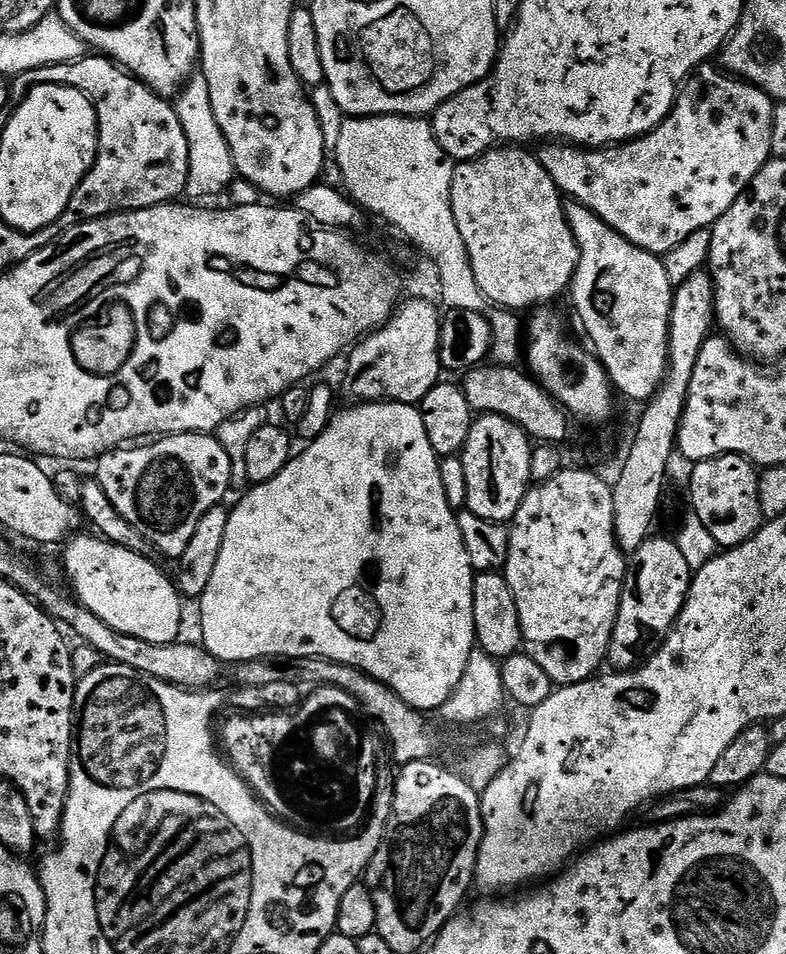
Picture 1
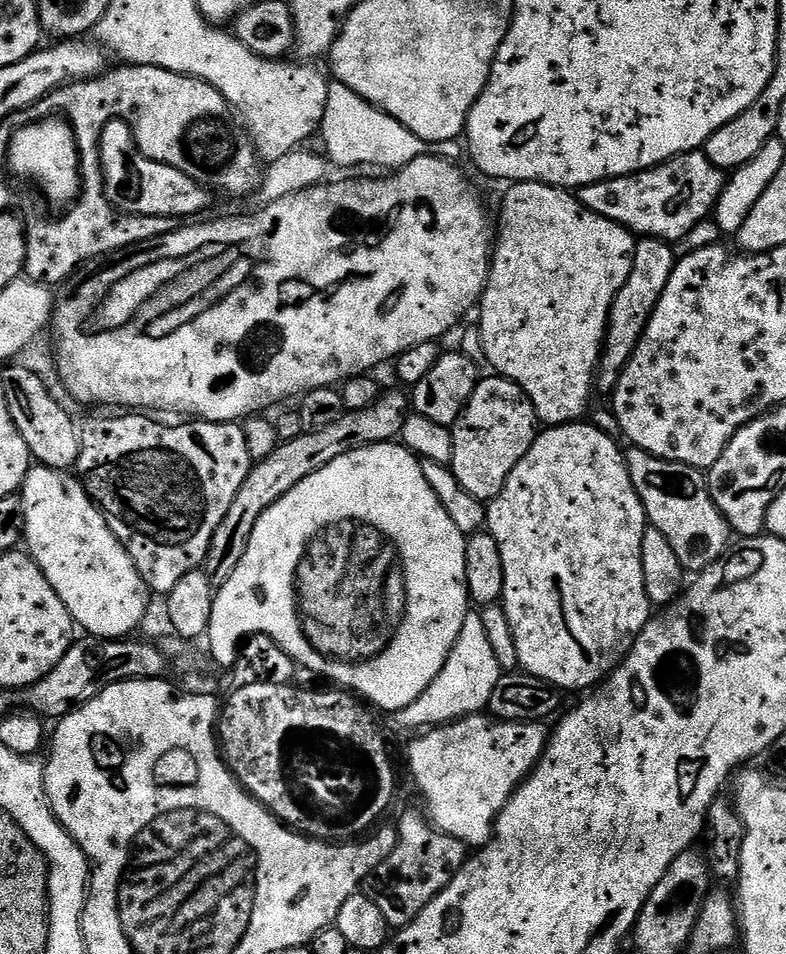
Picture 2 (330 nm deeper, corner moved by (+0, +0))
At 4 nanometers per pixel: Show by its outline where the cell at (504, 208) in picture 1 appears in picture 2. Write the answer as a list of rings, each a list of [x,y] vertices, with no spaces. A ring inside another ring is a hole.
[[[516,182],[511,185],[512,188],[504,196],[504,205],[500,208],[500,224],[498,220],[498,235],[494,240],[494,247],[492,250],[492,266],[488,270],[488,281],[484,287],[484,294],[480,297],[478,305],[478,313],[480,312],[480,325],[478,331],[480,333],[480,344],[484,347],[485,361],[490,365],[492,363],[491,371],[499,374],[515,382],[519,388],[530,398],[530,402],[536,411],[537,421],[544,426],[555,426],[557,424],[571,424],[573,422],[580,422],[585,419],[584,416],[588,412],[588,403],[591,402],[592,396],[594,397],[594,381],[597,377],[596,368],[600,365],[600,351],[604,345],[604,332],[608,328],[608,315],[610,314],[610,306],[614,302],[614,298],[618,294],[618,290],[622,290],[622,286],[626,282],[626,278],[630,278],[630,270],[634,262],[634,250],[636,249],[637,237],[628,229],[624,228],[618,222],[614,222],[610,218],[602,218],[602,214],[594,214],[594,210],[590,210],[582,203],[571,191],[563,188],[556,188],[553,184],[538,184],[535,182]]]

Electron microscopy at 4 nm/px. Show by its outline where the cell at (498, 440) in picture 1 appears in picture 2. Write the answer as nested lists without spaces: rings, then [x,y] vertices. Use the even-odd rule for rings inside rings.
[[[488,374],[470,394],[462,414],[451,425],[454,454],[450,465],[458,482],[474,498],[491,502],[506,486],[506,478],[526,458],[538,435],[536,411],[530,398],[512,380],[499,374]]]

